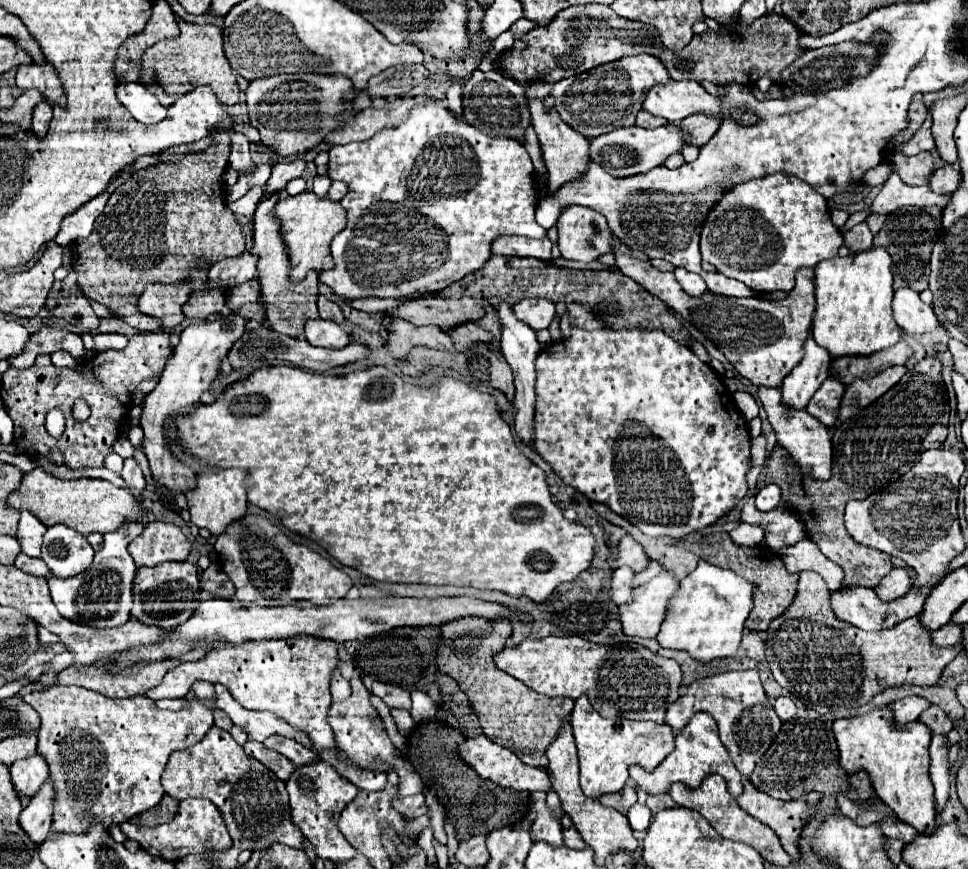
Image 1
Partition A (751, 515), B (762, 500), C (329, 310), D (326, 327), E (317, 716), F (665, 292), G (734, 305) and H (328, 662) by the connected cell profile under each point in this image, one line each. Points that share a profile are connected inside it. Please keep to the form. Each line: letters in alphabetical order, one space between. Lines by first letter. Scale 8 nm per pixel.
A
B
C
D
E H
F G

